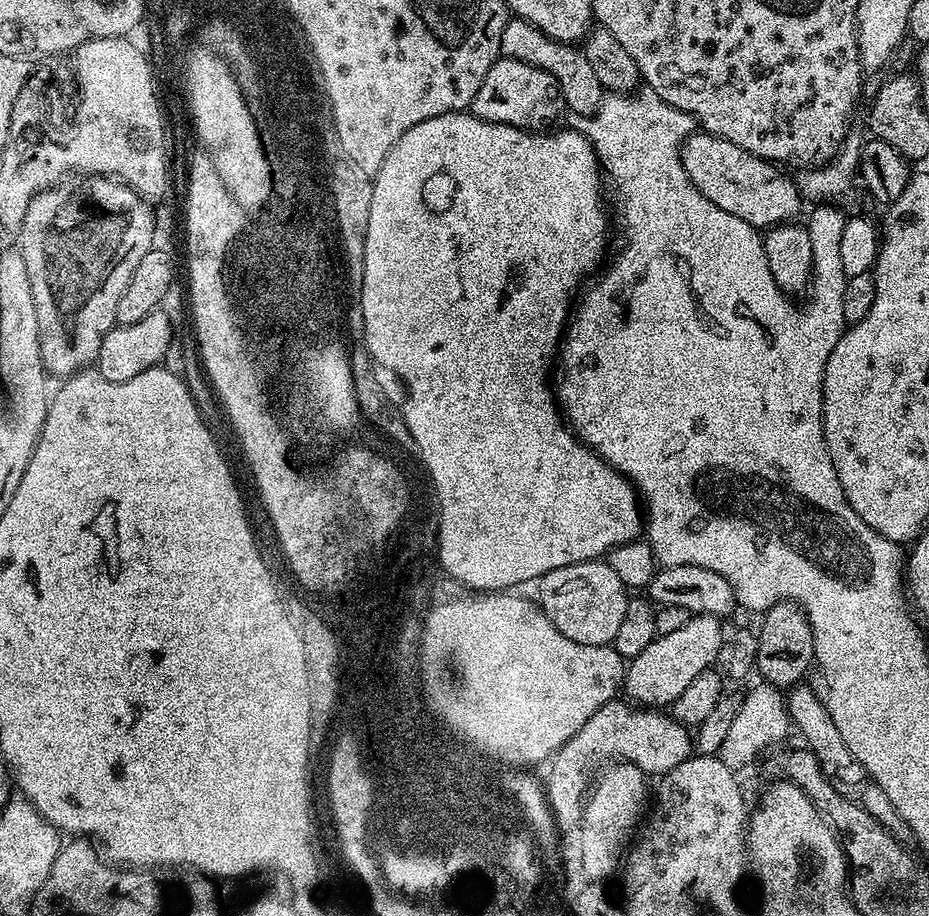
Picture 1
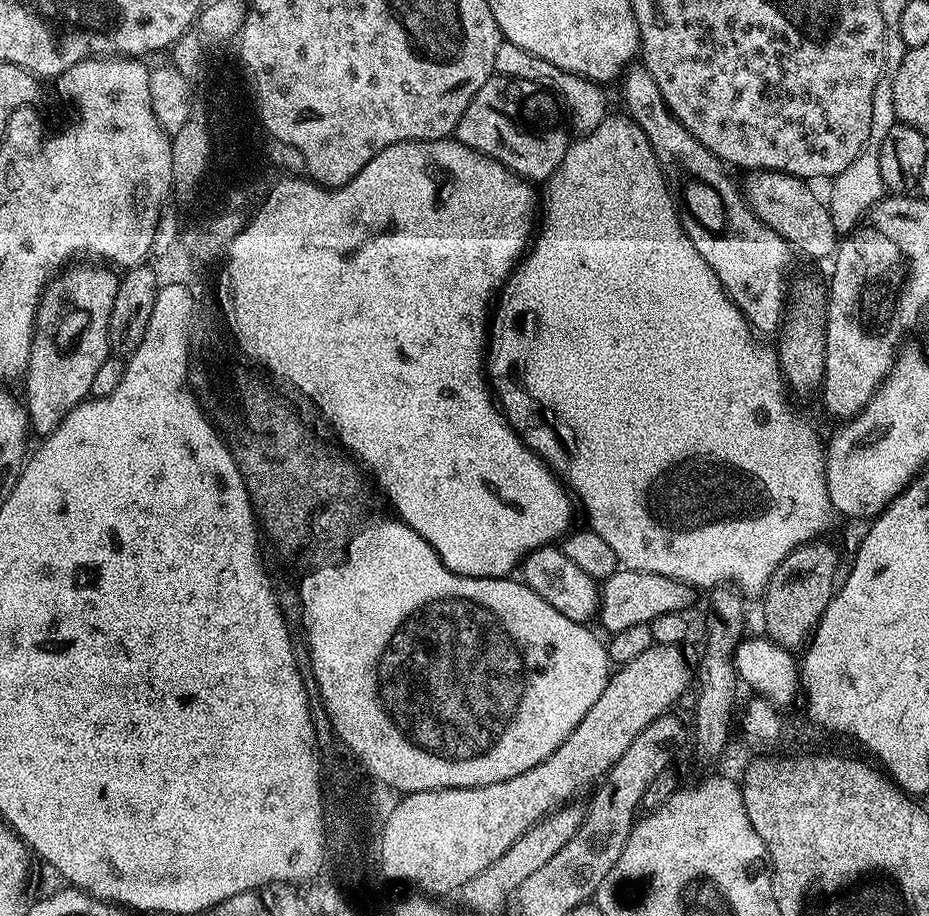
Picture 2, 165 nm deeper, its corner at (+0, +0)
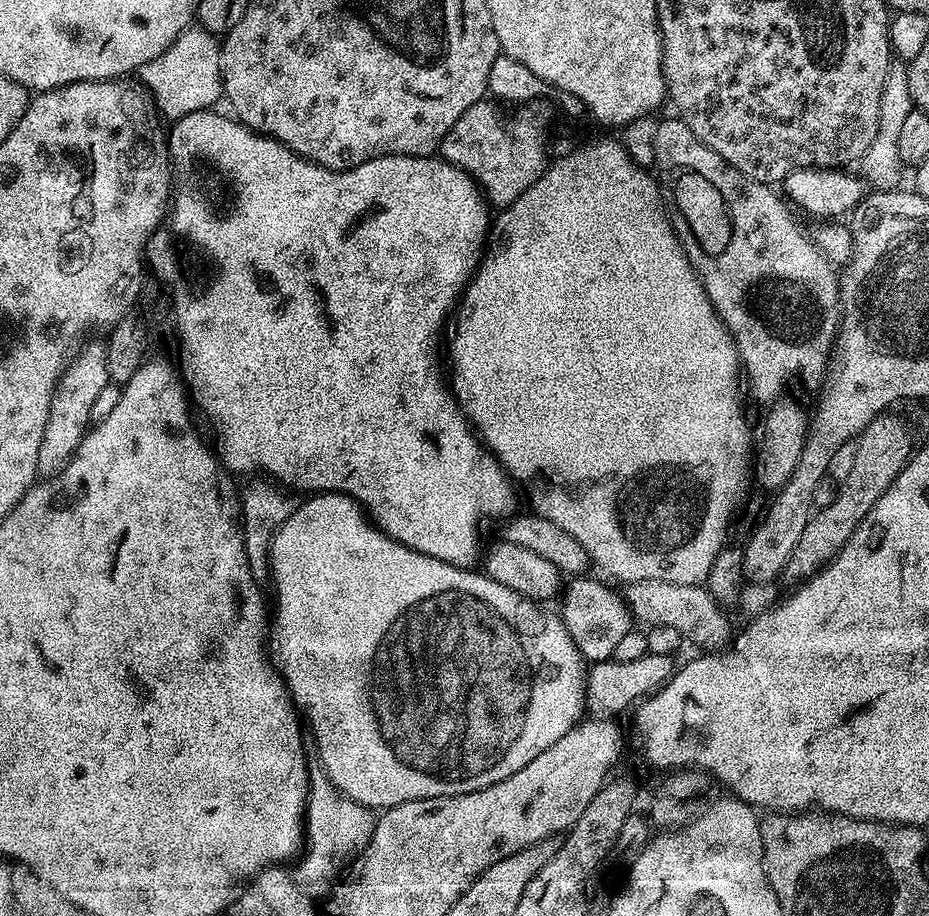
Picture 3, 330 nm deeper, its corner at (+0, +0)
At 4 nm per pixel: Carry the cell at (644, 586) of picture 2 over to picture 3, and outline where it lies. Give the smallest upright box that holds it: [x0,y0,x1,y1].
[558,574,633,662]

